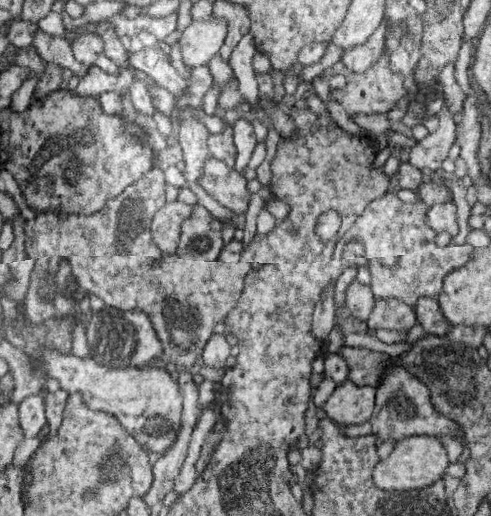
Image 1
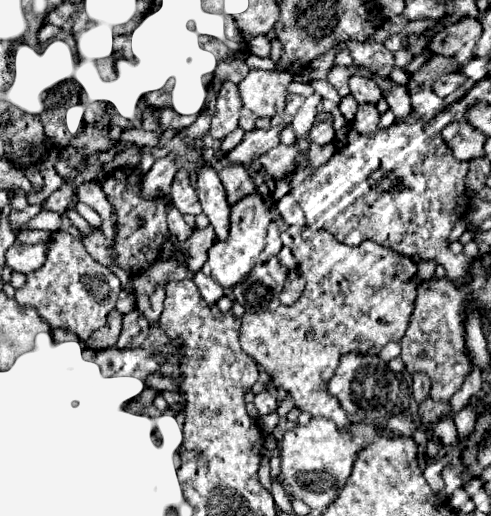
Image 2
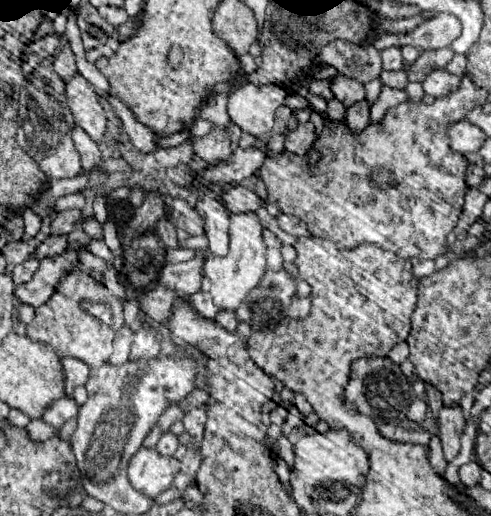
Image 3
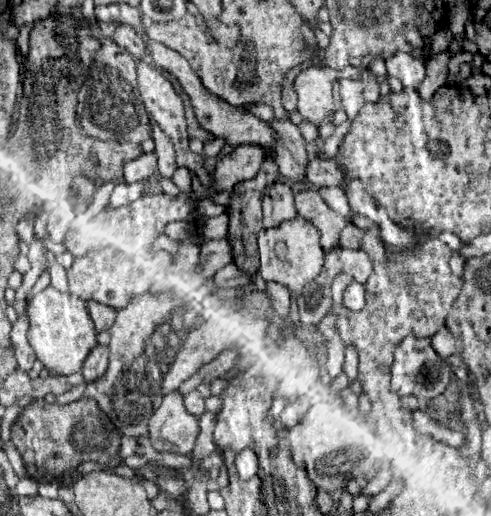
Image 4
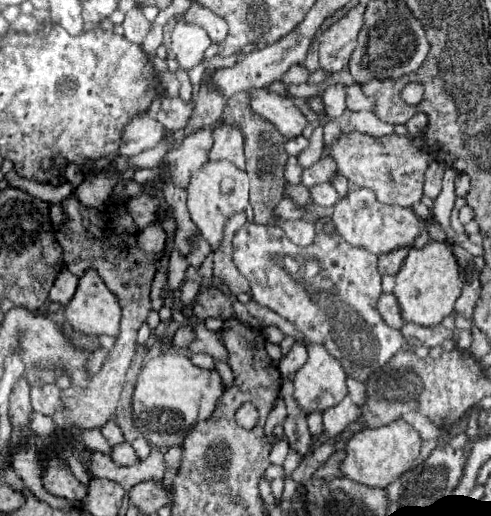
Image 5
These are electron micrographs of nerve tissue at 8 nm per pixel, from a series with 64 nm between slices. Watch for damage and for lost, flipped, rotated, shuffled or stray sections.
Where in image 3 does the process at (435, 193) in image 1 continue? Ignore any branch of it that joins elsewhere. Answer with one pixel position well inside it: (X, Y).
(54, 245)

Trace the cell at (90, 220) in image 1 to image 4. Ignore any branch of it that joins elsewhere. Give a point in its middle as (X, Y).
(408, 294)

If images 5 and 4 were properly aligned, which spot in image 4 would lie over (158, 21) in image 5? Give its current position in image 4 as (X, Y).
(346, 81)

